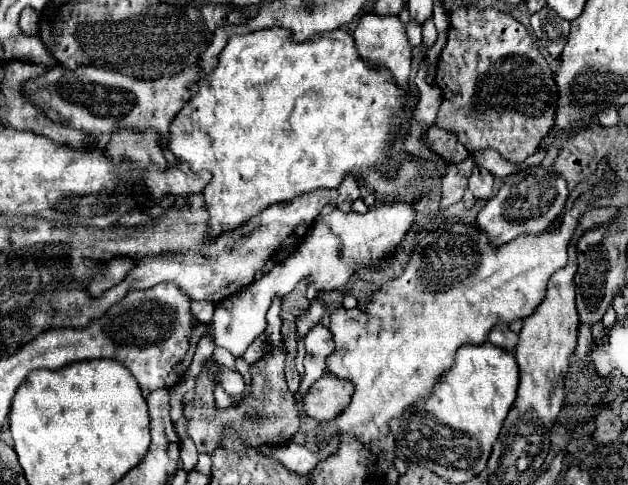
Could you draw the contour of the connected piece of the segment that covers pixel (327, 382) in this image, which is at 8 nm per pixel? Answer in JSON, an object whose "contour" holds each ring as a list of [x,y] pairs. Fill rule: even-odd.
{"contour":[[[325,374],[303,394],[303,410],[317,422],[325,422],[347,406],[349,394],[353,394],[351,382],[341,382],[333,374]]]}

